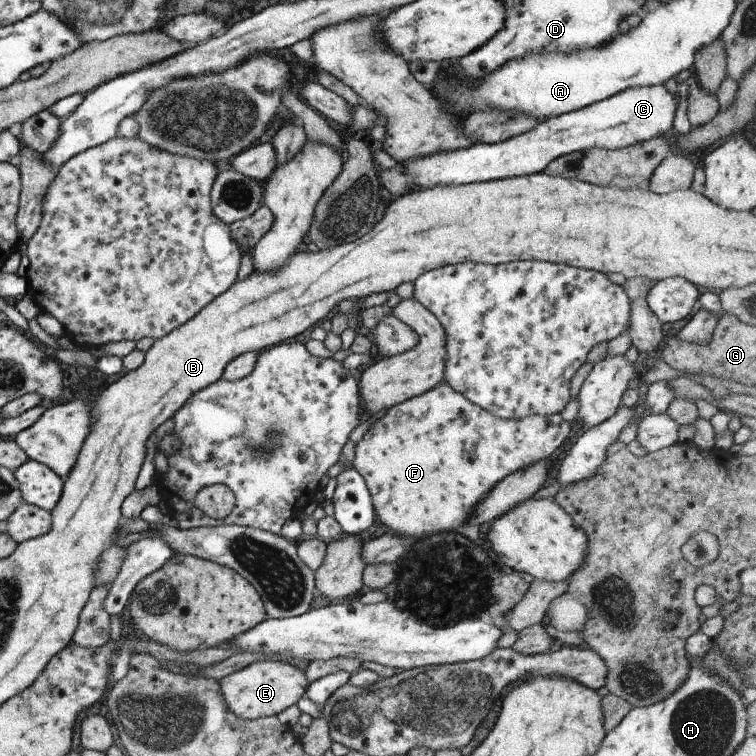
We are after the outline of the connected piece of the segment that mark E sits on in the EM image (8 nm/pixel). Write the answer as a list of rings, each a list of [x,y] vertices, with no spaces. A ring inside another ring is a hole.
[[[273,659],[256,661],[238,672],[233,672],[230,676],[224,676],[219,682],[224,702],[238,718],[244,718],[244,720],[279,714],[305,696],[309,685],[305,670],[292,666],[290,662]]]

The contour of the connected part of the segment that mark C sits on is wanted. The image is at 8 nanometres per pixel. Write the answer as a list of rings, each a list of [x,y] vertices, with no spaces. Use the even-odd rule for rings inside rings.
[[[664,84],[636,86],[614,94],[606,100],[590,104],[580,110],[550,117],[526,134],[508,138],[506,142],[478,143],[466,150],[436,152],[432,156],[414,158],[404,162],[401,171],[412,178],[412,183],[421,189],[438,185],[458,186],[474,182],[507,179],[522,175],[536,174],[560,156],[582,152],[591,148],[616,150],[648,142],[664,136],[674,126],[678,108],[676,96]]]

